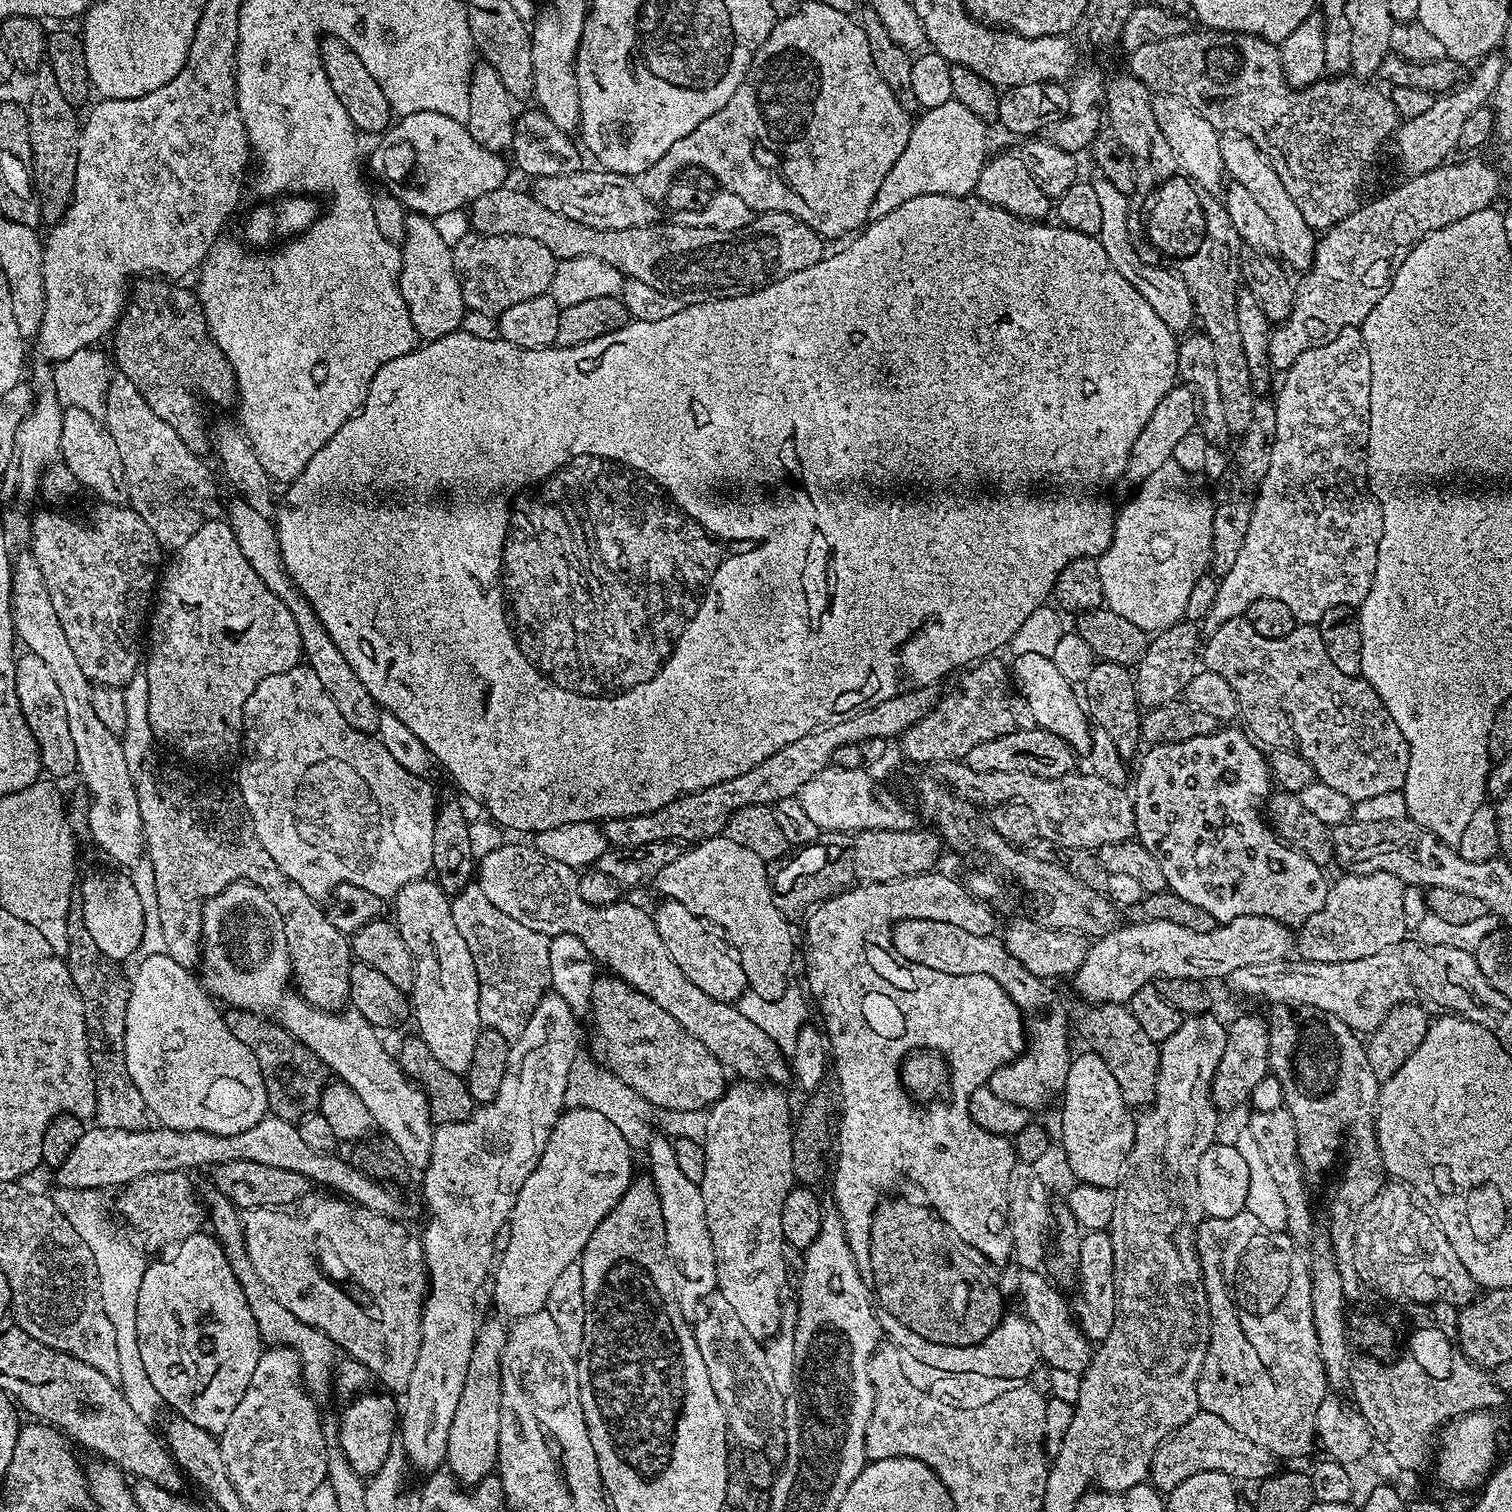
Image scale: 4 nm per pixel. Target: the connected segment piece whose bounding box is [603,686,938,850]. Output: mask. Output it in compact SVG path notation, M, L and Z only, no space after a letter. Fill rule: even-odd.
M932 686L912 688L894 698L886 698L886 702L878 702L878 706L848 716L842 722L815 728L810 734L798 738L798 742L782 746L782 750L770 754L770 758L758 762L758 766L746 770L746 774L726 778L726 782L706 786L697 792L686 792L674 802L653 812L607 821L603 825L604 837L616 850L635 850L638 846L663 840L683 842L688 846L695 846L701 840L713 840L727 829L730 818L742 810L742 806L775 806L780 800L799 797L800 791L809 787L816 775L829 767L832 755L839 747L862 742L863 739L882 738L891 741L903 736L907 728L926 718L926 714L935 708L938 699L936 690Z

